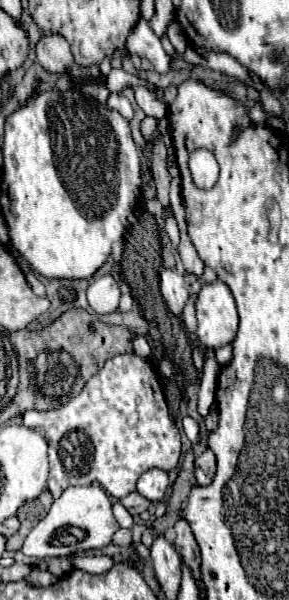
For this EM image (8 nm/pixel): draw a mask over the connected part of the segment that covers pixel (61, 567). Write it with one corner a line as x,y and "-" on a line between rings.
51,558
49,560
49,572
55,574
55,576
63,576
63,574
71,572
69,558

